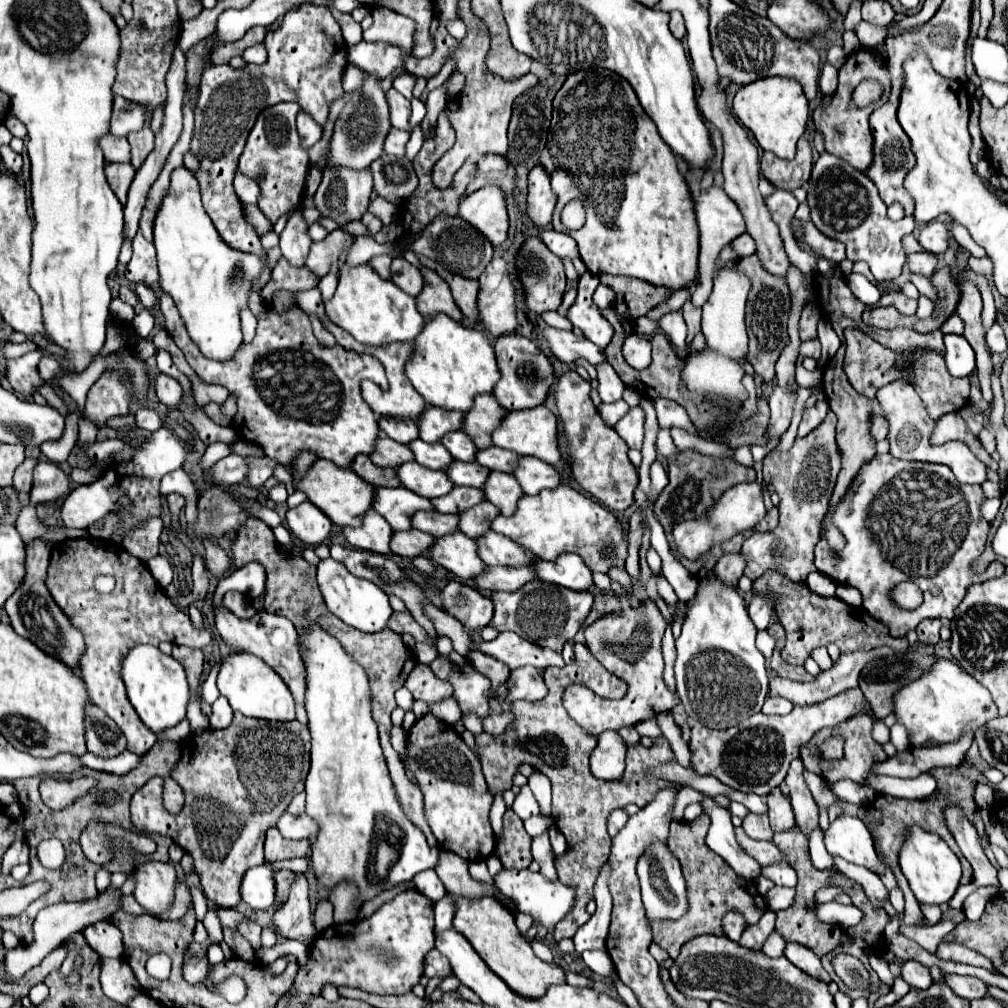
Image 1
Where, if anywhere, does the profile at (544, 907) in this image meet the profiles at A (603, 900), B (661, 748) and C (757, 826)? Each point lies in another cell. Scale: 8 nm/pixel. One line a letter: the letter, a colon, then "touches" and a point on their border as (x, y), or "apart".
A: apart
B: touches (574, 901)
C: apart

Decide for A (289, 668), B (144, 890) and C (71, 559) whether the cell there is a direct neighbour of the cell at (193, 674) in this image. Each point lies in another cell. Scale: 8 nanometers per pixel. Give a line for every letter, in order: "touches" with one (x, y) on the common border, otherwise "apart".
A: apart
B: apart
C: touches (189, 646)

